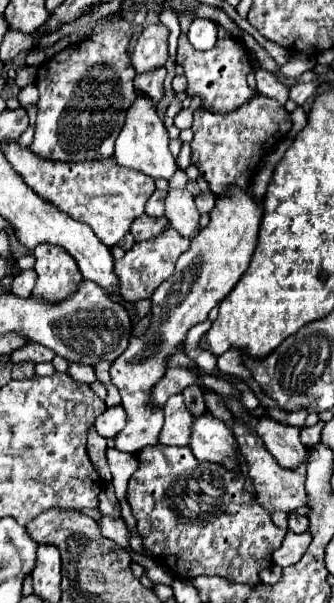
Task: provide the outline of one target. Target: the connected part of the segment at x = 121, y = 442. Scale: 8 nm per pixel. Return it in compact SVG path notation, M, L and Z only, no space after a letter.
M230 184L226 194L216 196L216 204L210 212L210 224L202 228L194 238L190 248L178 258L174 274L158 286L152 294L152 322L144 336L132 338L126 352L112 362L110 378L120 390L122 406L130 422L118 436L114 436L114 446L122 452L136 454L144 446L158 444L158 434L164 424L162 408L150 400L152 386L166 372L166 358L176 350L178 344L186 340L186 332L208 318L208 312L222 302L222 298L236 286L240 276L246 272L252 254L256 250L256 238L262 222L262 200L258 200L250 186L238 188Z

